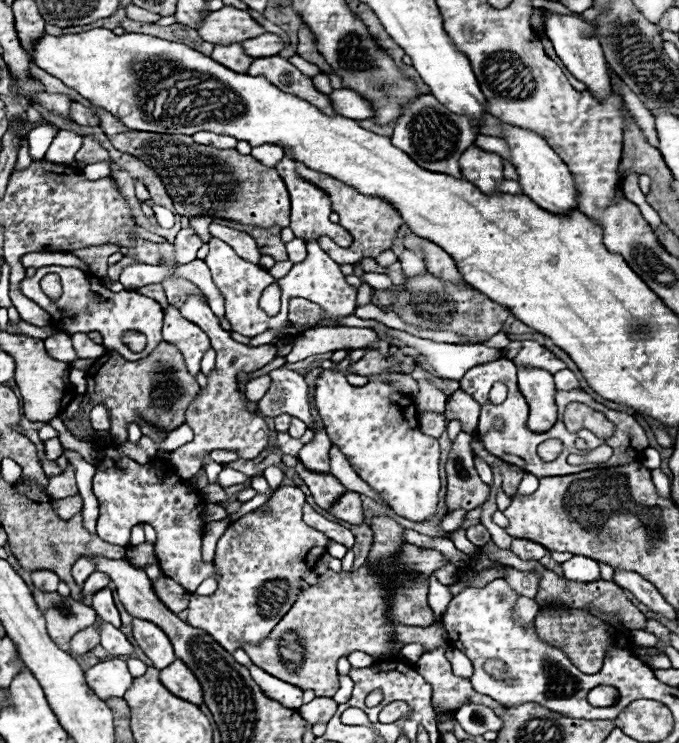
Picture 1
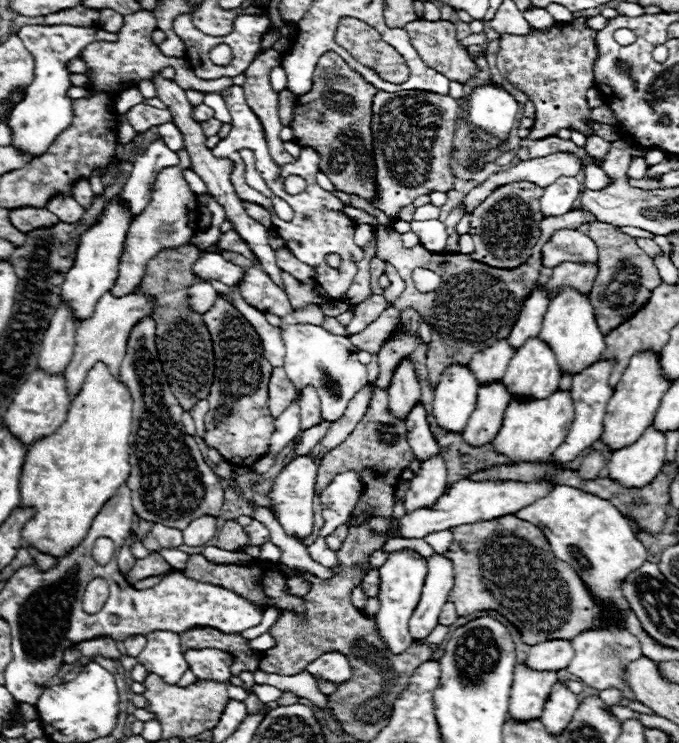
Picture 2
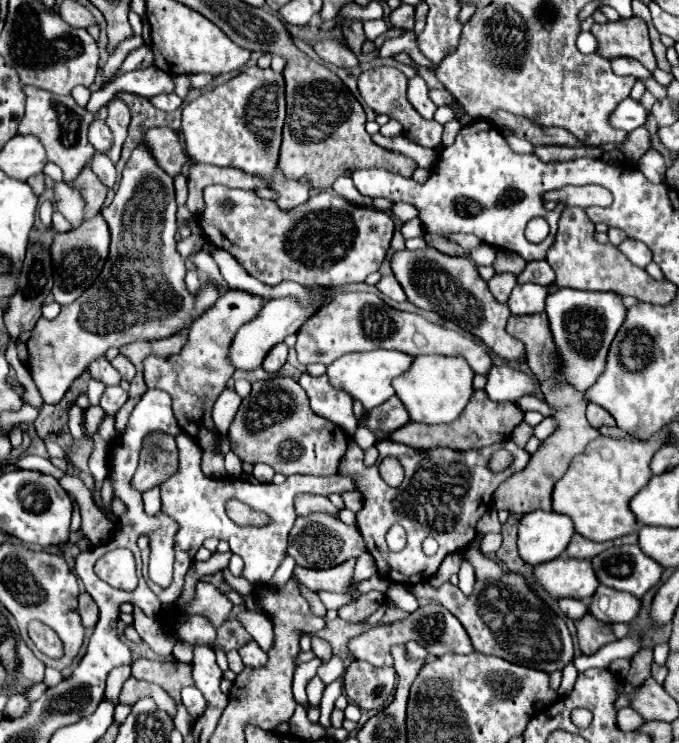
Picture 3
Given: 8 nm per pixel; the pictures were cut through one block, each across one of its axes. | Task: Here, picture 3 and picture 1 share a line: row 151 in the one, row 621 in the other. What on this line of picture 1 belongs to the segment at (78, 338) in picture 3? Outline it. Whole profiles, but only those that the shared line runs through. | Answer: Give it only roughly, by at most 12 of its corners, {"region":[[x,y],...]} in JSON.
{"region":[[136,618],[138,646],[162,670],[176,660],[168,636]]}

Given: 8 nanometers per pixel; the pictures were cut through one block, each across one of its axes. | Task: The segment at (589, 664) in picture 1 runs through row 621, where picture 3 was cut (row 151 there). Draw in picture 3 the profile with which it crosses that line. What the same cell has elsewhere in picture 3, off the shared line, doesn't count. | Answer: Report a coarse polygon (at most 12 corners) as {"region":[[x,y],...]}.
{"region":[[538,146],[536,156],[542,162],[564,162],[582,156],[598,158],[598,148]]}

